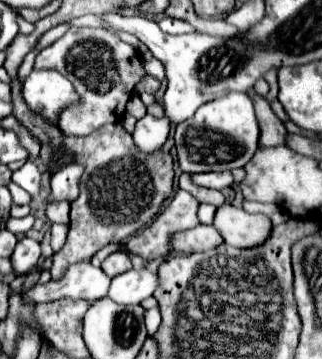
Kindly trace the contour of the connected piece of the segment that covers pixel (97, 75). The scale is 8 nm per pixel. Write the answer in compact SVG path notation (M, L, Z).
M70 27L60 39L36 55L34 69L54 69L62 73L82 97L82 107L68 109L60 115L58 127L64 135L90 135L106 123L120 121L134 85L146 75L140 55L132 45L110 31L92 27Z

